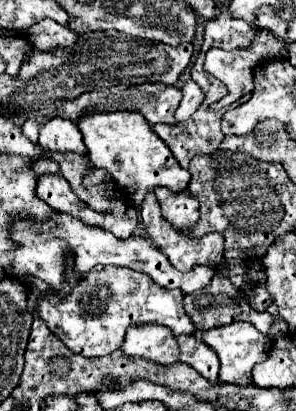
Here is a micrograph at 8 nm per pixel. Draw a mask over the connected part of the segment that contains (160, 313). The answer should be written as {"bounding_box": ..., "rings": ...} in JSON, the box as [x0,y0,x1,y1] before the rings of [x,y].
{"bounding_box":[36,266,196,356],"rings":[[[104,266],[102,272],[88,272],[80,284],[62,300],[48,296],[36,304],[38,316],[48,324],[50,332],[56,334],[72,352],[82,356],[106,356],[118,350],[124,342],[124,334],[132,324],[162,324],[168,326],[176,336],[196,334],[190,316],[184,310],[184,294],[180,290],[168,290],[156,282],[148,282],[142,272]]]}

